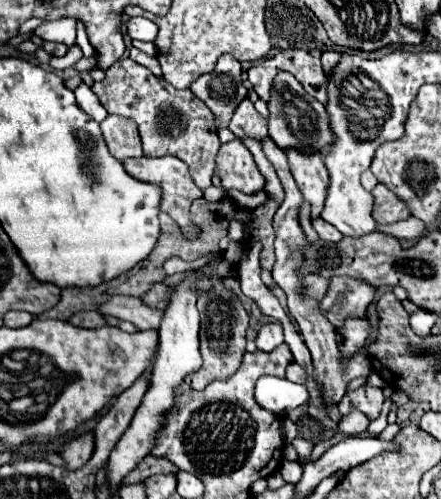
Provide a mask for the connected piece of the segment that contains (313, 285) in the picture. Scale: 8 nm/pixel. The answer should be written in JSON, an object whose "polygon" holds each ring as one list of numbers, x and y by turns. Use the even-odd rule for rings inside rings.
{"polygon":[[313,273,313,275,305,275,303,285,305,285,305,291,309,297,323,299,323,295,327,293,327,287,329,287,329,279,323,279,321,275]]}

